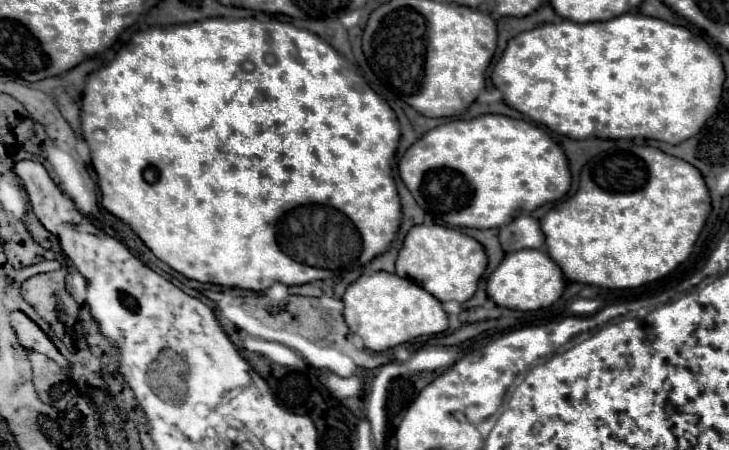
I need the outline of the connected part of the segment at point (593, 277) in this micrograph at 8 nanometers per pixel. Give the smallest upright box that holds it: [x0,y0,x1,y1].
[541,142,711,288]

